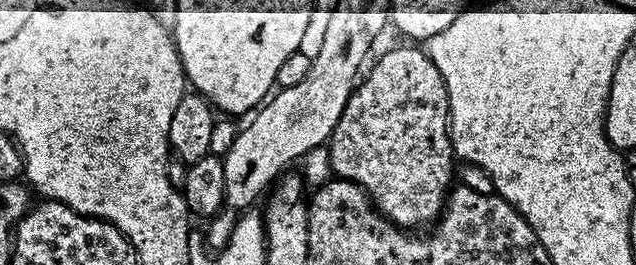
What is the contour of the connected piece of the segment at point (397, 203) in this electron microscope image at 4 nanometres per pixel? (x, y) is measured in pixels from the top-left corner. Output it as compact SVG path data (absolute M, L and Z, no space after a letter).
M406 45L410 47L394 47L391 51L386 51L378 59L378 64L365 72L364 78L355 86L354 92L350 94L348 105L344 105L344 113L340 113L340 121L336 125L328 140L328 150L330 153L330 166L333 174L340 179L347 179L356 185L365 189L366 194L370 197L370 202L378 208L380 214L385 215L390 222L403 229L414 229L417 223L433 224L441 216L447 202L448 192L451 190L452 182L450 178L454 175L454 163L456 156L454 146L450 143L450 95L444 85L444 77L440 77L440 69L429 57L426 56L425 50L418 45Z

